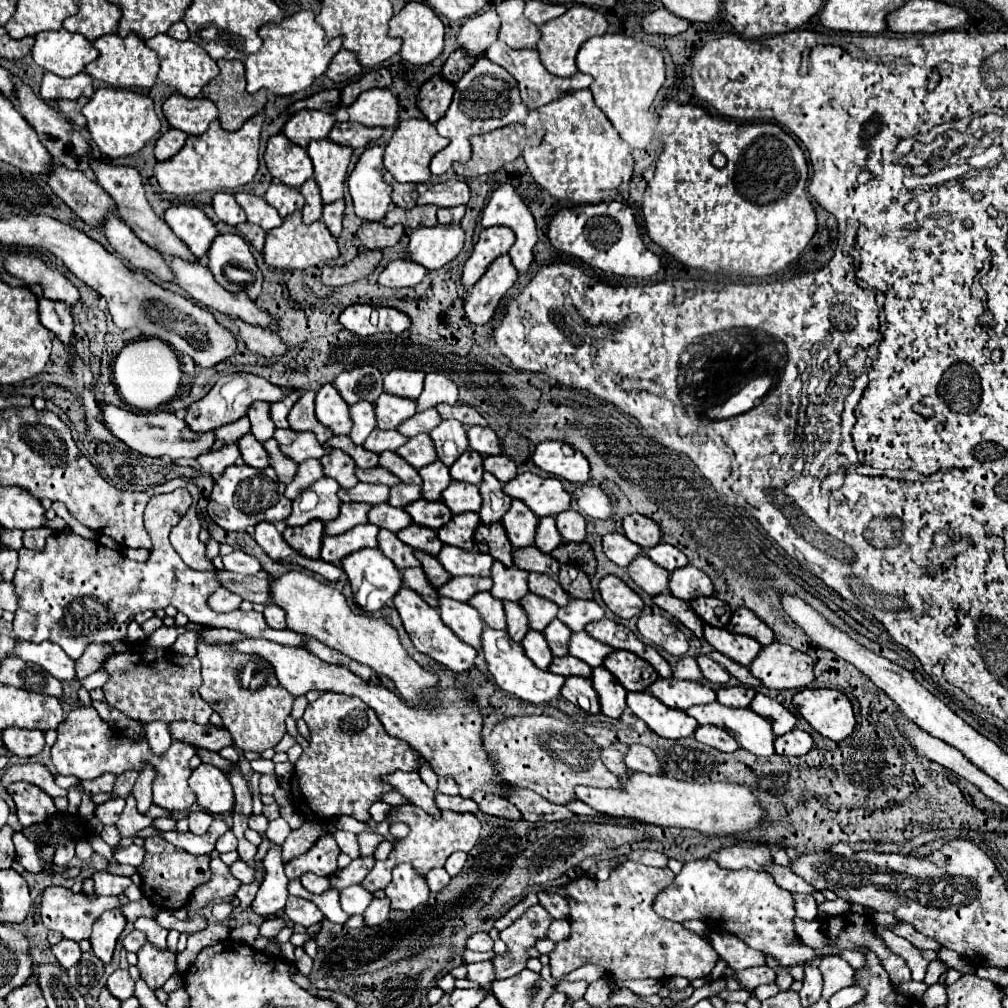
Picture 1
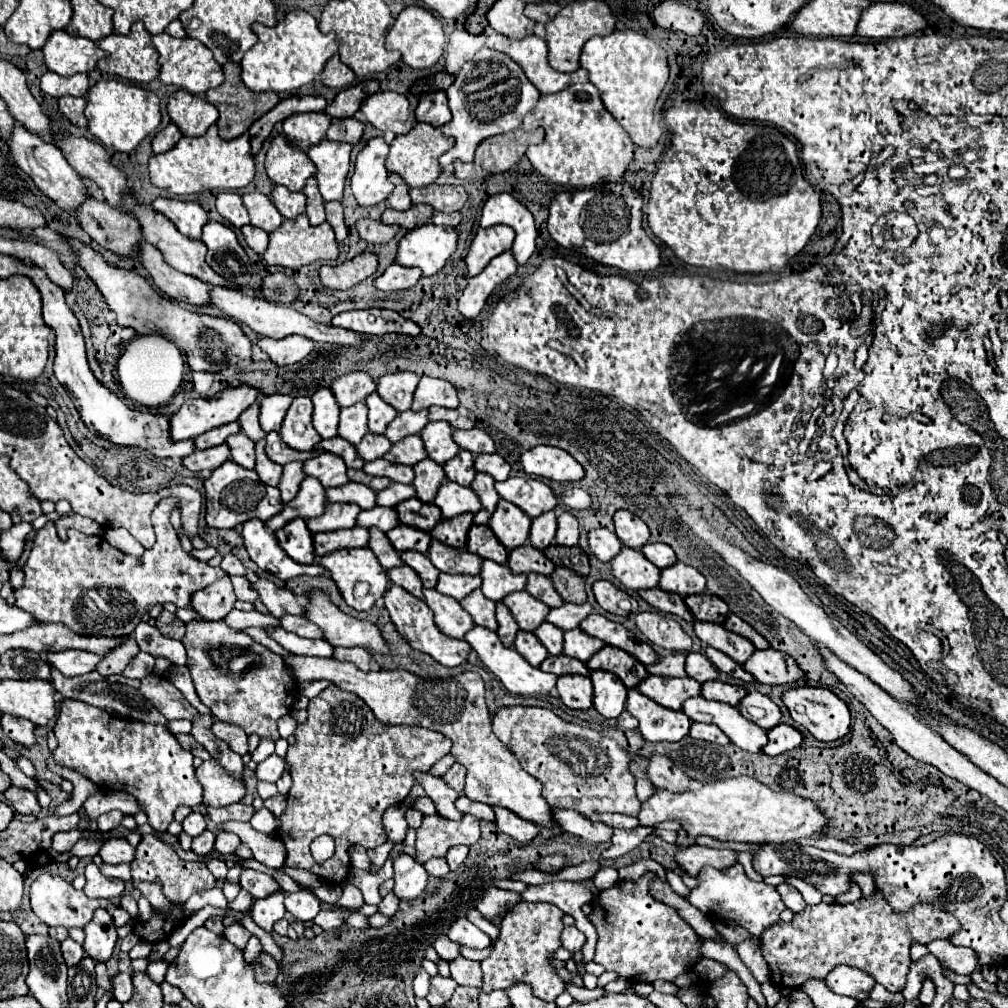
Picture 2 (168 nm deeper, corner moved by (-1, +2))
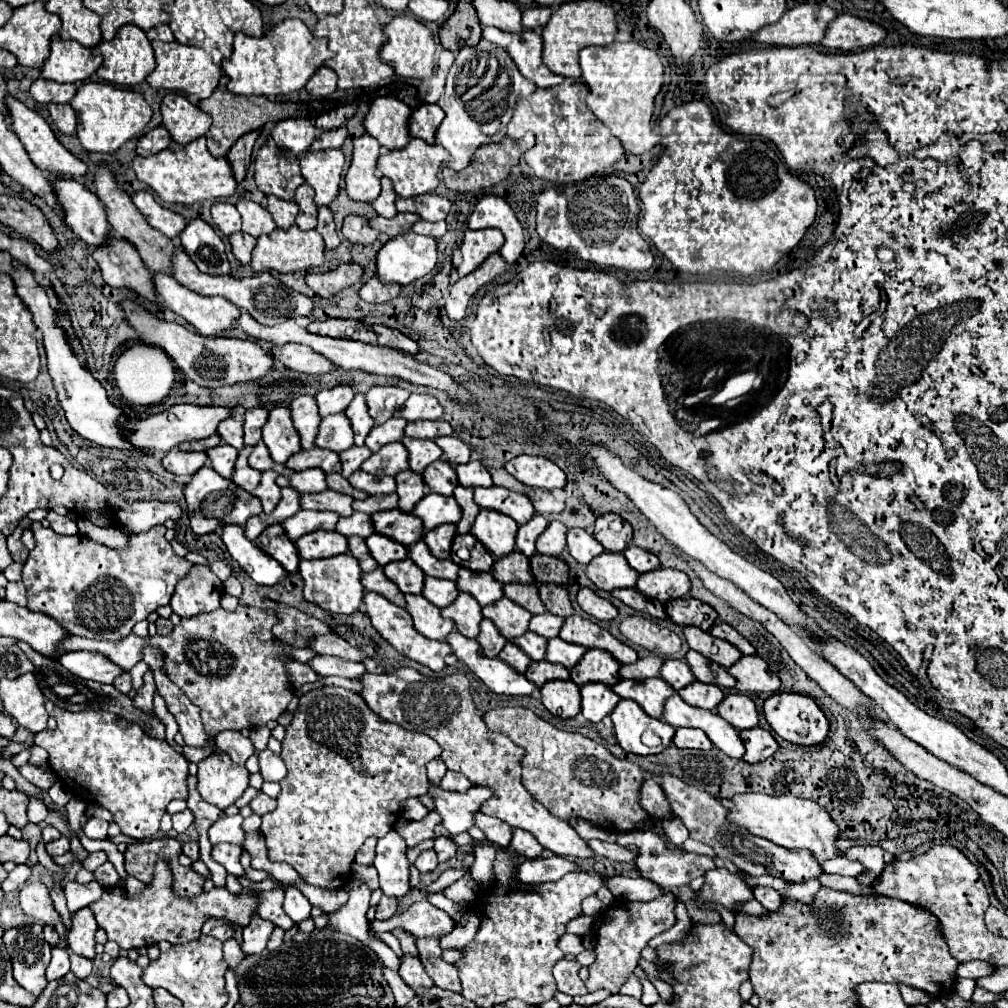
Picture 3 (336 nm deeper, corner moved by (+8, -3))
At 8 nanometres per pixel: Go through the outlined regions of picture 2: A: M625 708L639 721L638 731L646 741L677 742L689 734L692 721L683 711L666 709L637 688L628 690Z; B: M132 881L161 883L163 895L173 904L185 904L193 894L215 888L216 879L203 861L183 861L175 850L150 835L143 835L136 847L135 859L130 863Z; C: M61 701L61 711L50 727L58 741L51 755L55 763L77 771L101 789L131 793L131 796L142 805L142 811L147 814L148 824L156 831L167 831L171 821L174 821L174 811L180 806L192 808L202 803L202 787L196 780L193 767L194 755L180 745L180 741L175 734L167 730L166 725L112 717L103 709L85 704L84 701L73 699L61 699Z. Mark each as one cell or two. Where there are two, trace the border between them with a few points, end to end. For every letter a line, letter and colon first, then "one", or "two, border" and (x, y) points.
A: one
B: one
C: one

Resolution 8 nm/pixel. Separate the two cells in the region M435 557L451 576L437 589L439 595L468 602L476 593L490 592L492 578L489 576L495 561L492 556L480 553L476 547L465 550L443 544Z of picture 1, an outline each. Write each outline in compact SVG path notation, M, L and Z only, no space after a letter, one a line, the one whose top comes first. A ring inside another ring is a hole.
M443 544L435 556L450 576L489 577L495 559L478 548L462 549Z
M451 576L448 582L437 589L439 595L455 601L468 602L473 595L482 591L490 592L492 578L477 576Z

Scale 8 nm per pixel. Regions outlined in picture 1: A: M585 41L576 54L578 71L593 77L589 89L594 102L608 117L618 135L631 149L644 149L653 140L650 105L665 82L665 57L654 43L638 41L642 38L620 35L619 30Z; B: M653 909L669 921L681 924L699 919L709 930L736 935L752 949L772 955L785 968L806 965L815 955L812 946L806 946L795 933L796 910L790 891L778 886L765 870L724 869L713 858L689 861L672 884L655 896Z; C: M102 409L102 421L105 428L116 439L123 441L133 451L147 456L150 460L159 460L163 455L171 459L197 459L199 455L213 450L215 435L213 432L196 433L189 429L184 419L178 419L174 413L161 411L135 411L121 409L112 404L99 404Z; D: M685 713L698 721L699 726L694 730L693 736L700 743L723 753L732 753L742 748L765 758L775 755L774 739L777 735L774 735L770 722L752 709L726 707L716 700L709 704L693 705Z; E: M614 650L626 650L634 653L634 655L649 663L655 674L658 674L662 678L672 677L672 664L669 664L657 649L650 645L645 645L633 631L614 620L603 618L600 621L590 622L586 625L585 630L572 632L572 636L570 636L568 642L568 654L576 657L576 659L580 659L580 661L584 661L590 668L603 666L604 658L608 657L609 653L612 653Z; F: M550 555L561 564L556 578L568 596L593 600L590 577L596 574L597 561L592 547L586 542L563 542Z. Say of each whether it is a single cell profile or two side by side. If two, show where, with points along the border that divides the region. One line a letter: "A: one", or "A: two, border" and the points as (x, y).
A: one
B: one
C: one
D: two, border (699, 725), (708, 723), (723, 728), (736, 741), (739, 747)
E: two, border (585, 629), (594, 638), (605, 642), (615, 649)
F: two, border (561, 564), (567, 563), (580, 568), (589, 577)

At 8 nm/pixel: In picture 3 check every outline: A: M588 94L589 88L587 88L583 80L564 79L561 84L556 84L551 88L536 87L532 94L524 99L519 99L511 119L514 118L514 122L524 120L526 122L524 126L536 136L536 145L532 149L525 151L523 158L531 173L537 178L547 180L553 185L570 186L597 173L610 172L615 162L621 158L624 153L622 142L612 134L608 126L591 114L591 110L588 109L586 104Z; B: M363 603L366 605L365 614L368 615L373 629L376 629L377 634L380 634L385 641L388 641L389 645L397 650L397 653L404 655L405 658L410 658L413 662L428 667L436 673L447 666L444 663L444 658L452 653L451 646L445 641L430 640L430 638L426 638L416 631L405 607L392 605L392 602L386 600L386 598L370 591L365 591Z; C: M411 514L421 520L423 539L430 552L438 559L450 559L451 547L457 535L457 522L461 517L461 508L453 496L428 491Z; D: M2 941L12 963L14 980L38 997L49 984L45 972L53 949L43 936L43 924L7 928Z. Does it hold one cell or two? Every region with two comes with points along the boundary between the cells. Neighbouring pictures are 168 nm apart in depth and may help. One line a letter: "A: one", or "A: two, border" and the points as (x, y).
A: one
B: one
C: two, border (456, 525), (453, 523), (442, 523), (423, 533)
D: one

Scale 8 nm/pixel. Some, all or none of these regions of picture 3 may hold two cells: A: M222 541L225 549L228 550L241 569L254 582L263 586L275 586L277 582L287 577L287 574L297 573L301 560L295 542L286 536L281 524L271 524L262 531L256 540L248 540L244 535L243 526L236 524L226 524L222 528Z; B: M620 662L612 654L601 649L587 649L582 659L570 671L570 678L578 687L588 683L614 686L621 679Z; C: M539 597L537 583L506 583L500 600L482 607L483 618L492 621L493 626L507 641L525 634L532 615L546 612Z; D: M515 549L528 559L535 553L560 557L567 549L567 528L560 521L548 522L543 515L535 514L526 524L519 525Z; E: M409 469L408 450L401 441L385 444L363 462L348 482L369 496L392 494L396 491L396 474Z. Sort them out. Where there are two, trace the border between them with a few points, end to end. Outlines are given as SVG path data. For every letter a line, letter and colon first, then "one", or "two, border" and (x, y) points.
A: two, border (252, 541), (270, 556), (287, 573)
B: one
C: two, border (503, 597), (512, 599), (532, 614)
D: two, border (549, 522), (536, 538), (536, 552)
E: two, border (359, 469), (374, 475), (391, 475), (394, 477)

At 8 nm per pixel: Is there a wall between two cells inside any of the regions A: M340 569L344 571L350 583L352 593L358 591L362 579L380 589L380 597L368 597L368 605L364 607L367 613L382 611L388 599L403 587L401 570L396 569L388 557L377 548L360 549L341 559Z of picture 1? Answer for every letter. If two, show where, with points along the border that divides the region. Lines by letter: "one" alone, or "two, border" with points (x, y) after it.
A: one

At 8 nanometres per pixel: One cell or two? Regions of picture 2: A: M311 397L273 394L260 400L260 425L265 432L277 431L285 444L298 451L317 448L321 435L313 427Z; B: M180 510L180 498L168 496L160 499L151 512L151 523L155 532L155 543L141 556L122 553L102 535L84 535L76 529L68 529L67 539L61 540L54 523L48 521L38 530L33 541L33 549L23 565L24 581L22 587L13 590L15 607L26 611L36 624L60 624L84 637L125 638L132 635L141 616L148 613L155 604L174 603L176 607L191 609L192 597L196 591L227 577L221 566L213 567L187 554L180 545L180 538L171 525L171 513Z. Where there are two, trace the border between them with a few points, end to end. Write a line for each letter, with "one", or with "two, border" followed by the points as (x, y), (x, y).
A: two, border (294, 398), (284, 414), (278, 431)
B: one

